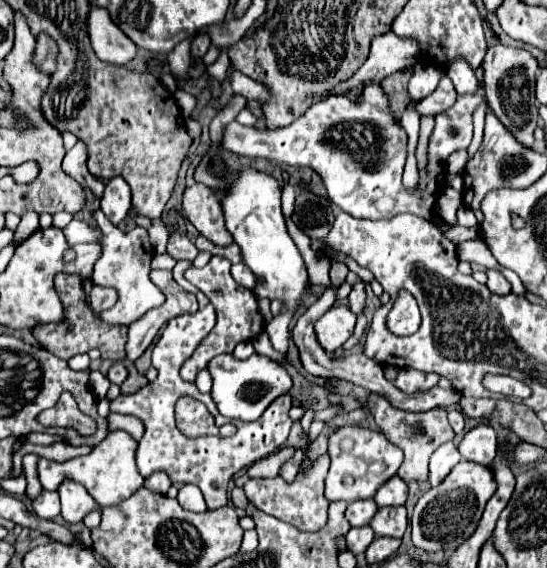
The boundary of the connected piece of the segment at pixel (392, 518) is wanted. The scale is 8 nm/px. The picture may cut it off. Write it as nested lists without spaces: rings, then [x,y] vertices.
[[[389,506],[379,508],[373,520],[369,522],[375,536],[391,536],[391,538],[403,538],[403,532],[407,528],[407,514],[405,506]]]

